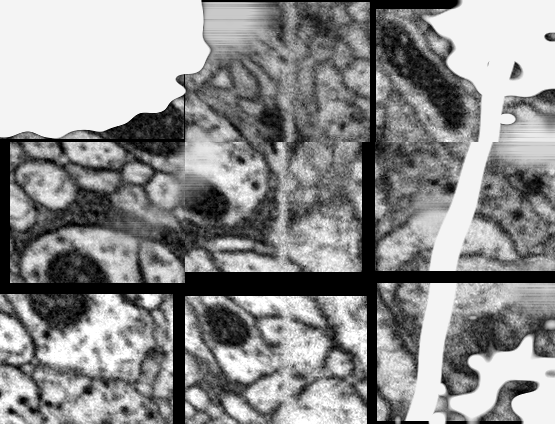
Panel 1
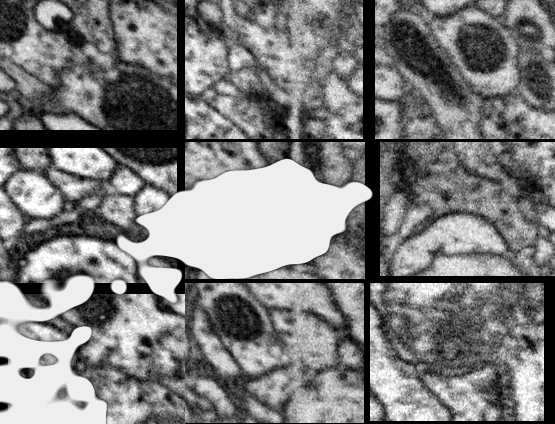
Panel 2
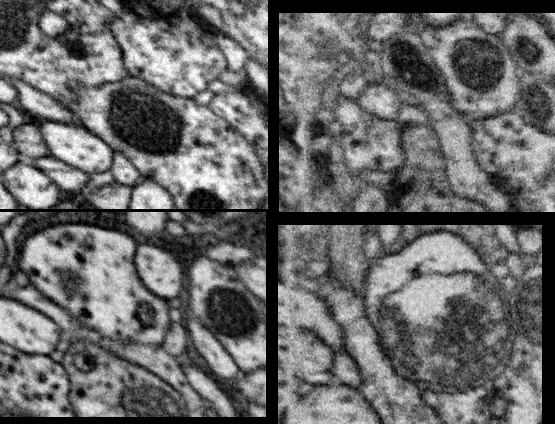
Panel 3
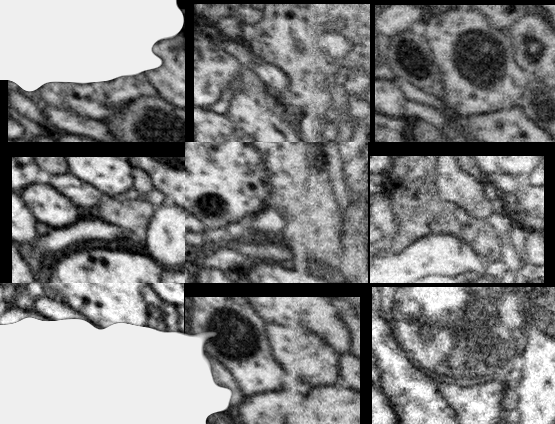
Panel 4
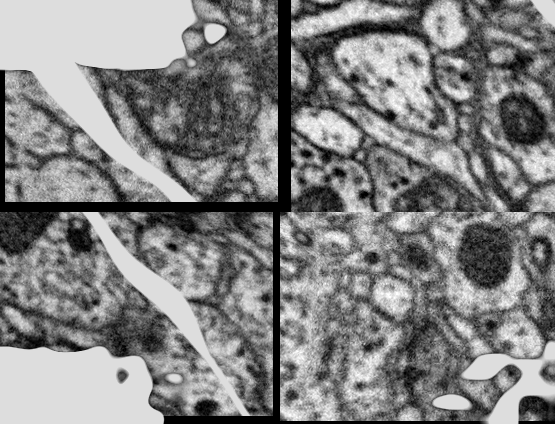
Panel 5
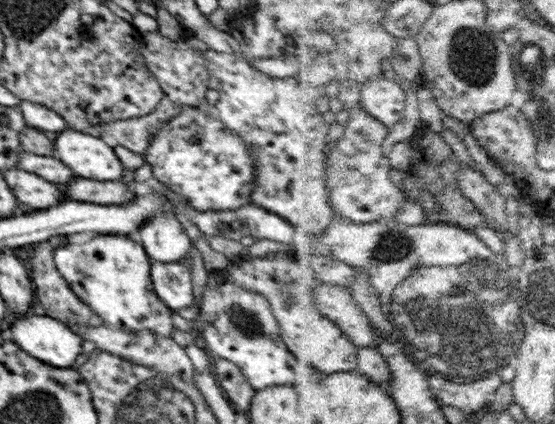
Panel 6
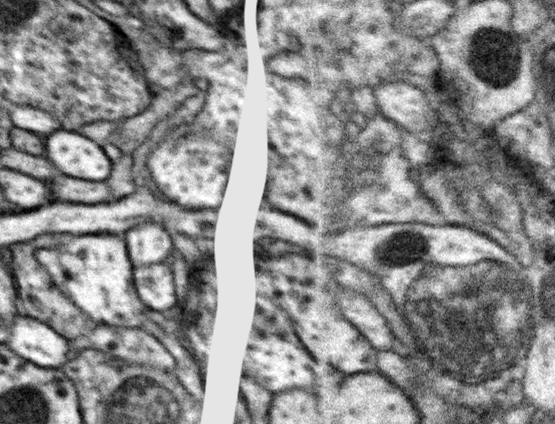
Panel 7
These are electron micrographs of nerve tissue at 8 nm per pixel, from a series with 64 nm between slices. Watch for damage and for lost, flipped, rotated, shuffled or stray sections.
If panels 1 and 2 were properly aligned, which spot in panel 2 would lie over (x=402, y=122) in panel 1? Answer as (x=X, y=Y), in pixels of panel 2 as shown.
(x=414, y=115)

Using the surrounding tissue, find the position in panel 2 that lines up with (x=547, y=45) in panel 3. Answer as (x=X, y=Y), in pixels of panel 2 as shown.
(x=550, y=30)

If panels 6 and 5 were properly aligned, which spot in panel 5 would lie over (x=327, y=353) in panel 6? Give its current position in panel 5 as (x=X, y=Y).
(x=44, y=140)

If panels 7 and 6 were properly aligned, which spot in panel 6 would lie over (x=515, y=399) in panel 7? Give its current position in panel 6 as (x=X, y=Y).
(x=505, y=399)

